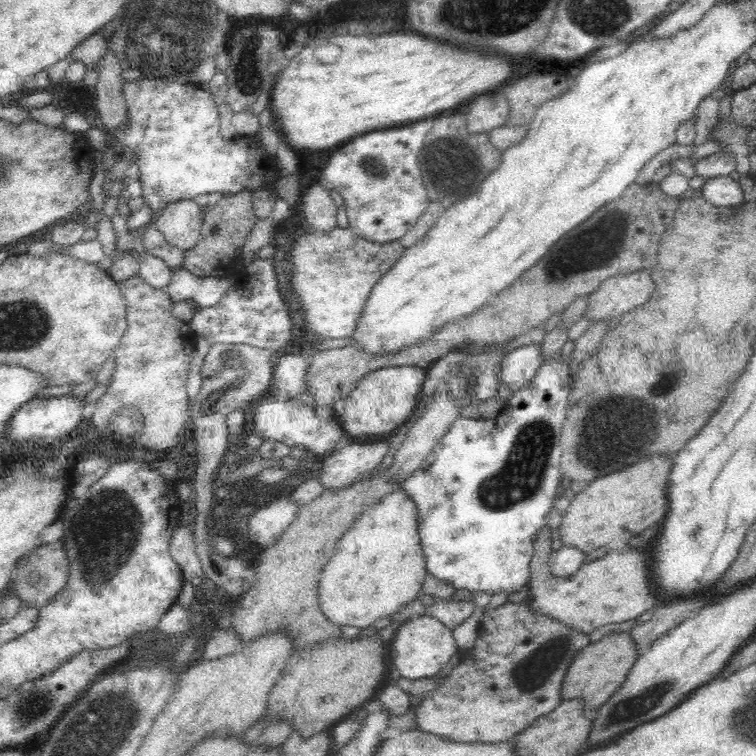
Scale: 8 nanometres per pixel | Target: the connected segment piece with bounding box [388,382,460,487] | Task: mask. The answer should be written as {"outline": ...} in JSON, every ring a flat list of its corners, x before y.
{"outline":[[445,382,442,386,438,386,436,392,432,396,432,402,428,404,428,408,422,412,409,432,406,435,406,440,402,443,394,456,394,462,389,467,389,476,396,481,396,486,400,487,423,463,431,454,431,451,440,443,442,436,448,432,448,428,454,424,454,420,460,417,458,413,458,403,448,395,448,389,445,388]]}

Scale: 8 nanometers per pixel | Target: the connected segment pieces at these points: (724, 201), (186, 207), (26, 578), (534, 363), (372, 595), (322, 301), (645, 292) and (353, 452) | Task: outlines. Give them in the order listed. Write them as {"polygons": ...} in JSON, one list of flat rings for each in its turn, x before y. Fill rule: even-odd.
{"polygons":[[[729,176,706,179,701,190,702,197,718,207,734,207,745,202,740,183]],[[182,199,168,203,161,209,155,226,164,235,166,242,182,252,196,246,204,208,194,199]],[[63,540,40,545,15,565,10,588,22,601,22,607,42,608,64,585,68,584,68,559]],[[538,344,519,347,501,360,497,377,514,393,520,389,529,390,530,381,542,364]],[[401,488,388,494,367,512,336,541,335,551,322,569,318,582,317,599,322,614,336,626,366,628,380,618,398,612,405,604,416,599,427,575,425,556,421,551,417,531,416,505]],[[336,225,329,231,314,231,302,234,294,239,290,256,292,260,292,290,298,298,300,308,304,310,304,322,310,332,318,334,320,338,346,338,356,330,356,321,360,318,364,305,371,290,380,277,404,254,405,250,398,241,378,244,364,240,350,228]],[[644,268,604,280,589,294,582,316,592,323,598,320,615,322,623,314,644,305,650,300,655,287,650,271,650,268]],[[389,439,354,441,341,450,320,457,322,470,318,474,318,481,323,490,342,490,378,469,389,452]]]}

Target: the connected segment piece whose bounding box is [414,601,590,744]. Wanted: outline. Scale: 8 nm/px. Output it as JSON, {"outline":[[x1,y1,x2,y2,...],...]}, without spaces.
{"outline":[[527,602,504,603,488,609,483,616,478,638,462,660,450,666,448,674,432,691,417,698,416,726,422,732,441,736,450,742,506,742,534,720,546,716,564,700,560,687,572,659,590,644,589,633,562,624,547,614,529,608]]}

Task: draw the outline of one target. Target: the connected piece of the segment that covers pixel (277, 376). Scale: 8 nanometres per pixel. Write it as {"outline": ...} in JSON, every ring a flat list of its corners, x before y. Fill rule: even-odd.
{"outline":[[286,354,278,358,274,363,272,390,284,398,304,396,306,384,306,371,309,369,310,362,306,362,302,356,296,354]]}

